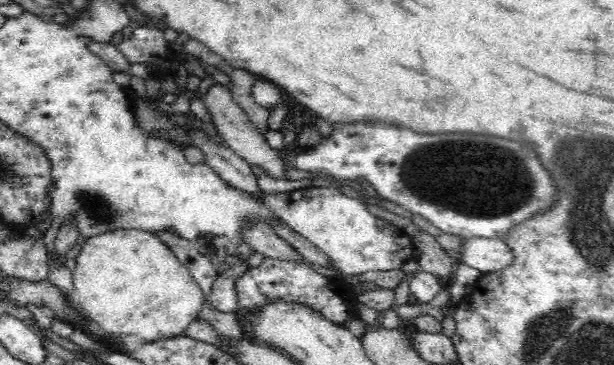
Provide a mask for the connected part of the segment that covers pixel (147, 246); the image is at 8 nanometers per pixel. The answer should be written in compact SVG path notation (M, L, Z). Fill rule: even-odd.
M140 229L106 231L102 235L88 238L76 261L73 283L82 310L88 314L90 321L108 334L138 335L146 342L172 338L186 331L203 309L205 296L200 285L192 278L188 267L180 263L157 234Z

